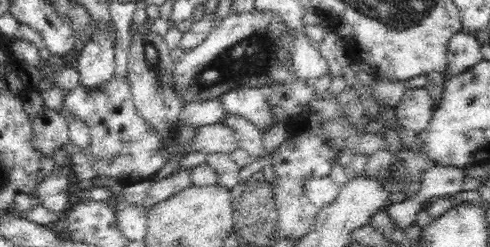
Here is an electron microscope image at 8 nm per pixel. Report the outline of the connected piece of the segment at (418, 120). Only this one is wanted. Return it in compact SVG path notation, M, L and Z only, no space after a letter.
M408 86L401 101L394 107L396 118L402 128L419 133L424 130L435 110L434 100L430 97L426 86Z

